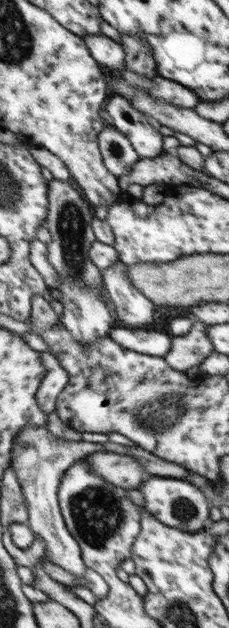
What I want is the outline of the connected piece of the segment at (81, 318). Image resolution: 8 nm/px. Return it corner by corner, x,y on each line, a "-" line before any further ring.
53,178
48,182
48,186
49,207
44,225
52,236
47,244
48,262
51,262
52,268
61,278
61,283
57,288
61,296
59,301
63,306
60,320
66,330
72,334
72,338
84,348
88,348
92,346
92,342
106,338
108,332
116,324
111,310
101,297
99,286
103,284
102,270
89,257
91,244
96,241
91,225
95,213
89,200
72,179
60,181

